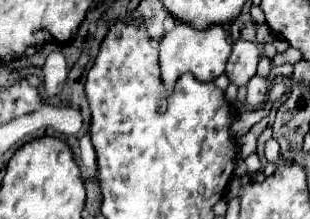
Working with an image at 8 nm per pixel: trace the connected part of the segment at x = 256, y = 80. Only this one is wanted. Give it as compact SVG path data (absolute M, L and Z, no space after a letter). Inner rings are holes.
M253 76L247 84L247 106L257 110L261 108L261 104L267 102L267 92L269 92L269 80L263 76Z

